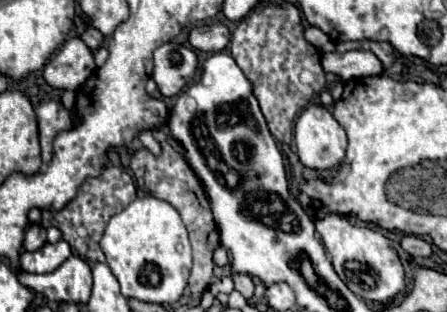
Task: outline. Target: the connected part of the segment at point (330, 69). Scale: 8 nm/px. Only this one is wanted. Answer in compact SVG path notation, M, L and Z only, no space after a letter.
M348 51L348 53L324 53L322 69L326 73L340 75L344 81L368 75L380 75L382 63L370 51Z

